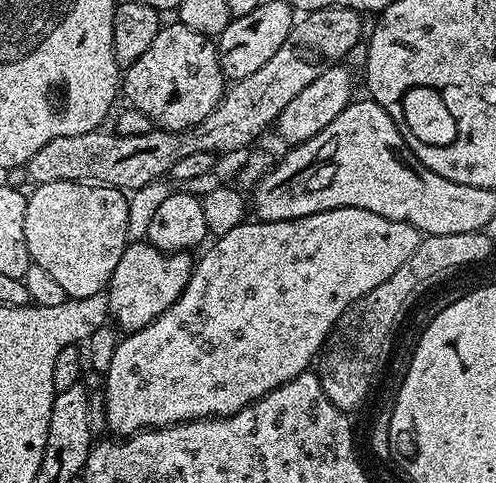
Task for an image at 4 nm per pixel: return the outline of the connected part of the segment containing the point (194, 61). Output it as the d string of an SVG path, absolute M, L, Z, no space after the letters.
M177 20L163 25L152 48L136 60L136 64L125 67L120 86L133 109L144 112L155 127L163 130L187 130L200 124L221 104L228 89L228 79L220 68L218 47L215 39L200 32L192 32Z

